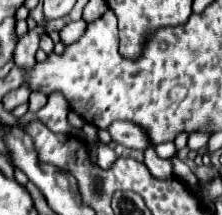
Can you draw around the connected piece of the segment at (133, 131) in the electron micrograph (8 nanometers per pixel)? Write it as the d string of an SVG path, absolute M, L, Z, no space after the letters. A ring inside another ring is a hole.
M115 122L115 124L111 124L111 128L107 132L111 134L113 142L123 144L127 148L145 150L147 146L151 146L151 142L147 140L147 134L143 132L143 128L137 126L137 124L131 124L131 122Z

